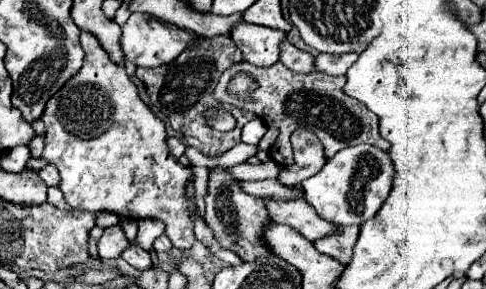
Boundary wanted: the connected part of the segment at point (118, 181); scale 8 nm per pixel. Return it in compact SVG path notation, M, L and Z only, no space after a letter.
M81 31L81 47L85 51L83 67L47 101L41 115L45 123L45 149L41 157L59 169L59 189L71 209L109 211L125 219L159 219L165 223L165 233L173 247L189 249L196 237L191 219L193 207L185 199L185 187L193 179L193 171L169 153L165 123L139 99L135 83L121 65L109 59L97 37Z

